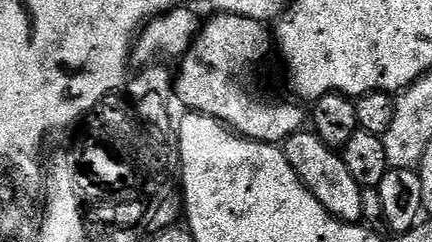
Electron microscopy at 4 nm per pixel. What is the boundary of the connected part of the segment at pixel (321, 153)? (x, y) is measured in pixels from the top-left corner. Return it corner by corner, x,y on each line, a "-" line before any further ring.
300,132
282,143
281,149
289,160
293,172
313,192
313,196
325,209
340,222
359,224
364,221
362,208
362,192
364,187
353,180
349,168
345,168
345,160
338,150
330,150
313,132

